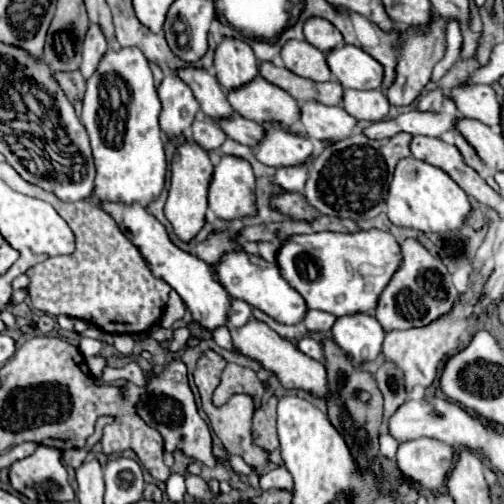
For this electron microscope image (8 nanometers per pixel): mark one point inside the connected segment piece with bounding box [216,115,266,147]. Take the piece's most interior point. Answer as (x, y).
(240, 129)

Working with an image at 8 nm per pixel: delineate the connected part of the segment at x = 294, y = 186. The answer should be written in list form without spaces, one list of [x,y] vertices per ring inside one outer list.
[[[280,167],[272,177],[272,185],[290,193],[302,193],[308,177],[308,167]]]

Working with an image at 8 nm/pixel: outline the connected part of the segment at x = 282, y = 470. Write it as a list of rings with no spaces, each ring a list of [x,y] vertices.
[[[276,467],[260,475],[260,487],[262,491],[268,491],[268,489],[288,489],[290,491],[294,487],[294,479],[286,467]]]

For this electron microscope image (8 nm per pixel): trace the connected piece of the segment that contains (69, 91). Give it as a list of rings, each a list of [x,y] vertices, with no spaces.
[[[56,71],[54,81],[60,85],[60,89],[66,93],[68,101],[74,105],[76,113],[82,111],[82,97],[86,91],[86,81],[80,75],[80,71]]]

